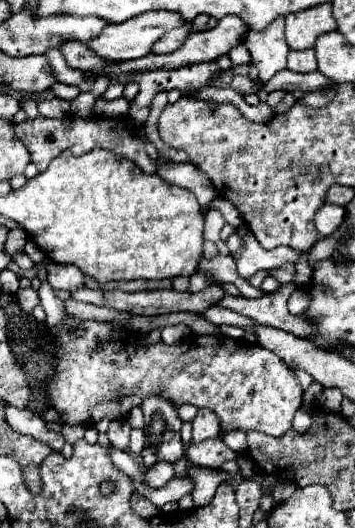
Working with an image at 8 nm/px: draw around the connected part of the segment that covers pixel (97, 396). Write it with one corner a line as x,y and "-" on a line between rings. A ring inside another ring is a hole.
66,318
66,326
56,326
54,330
50,330
50,336
54,342
52,352
56,356
56,366
48,380
48,398
52,408
60,414
60,424
88,426
96,424
102,418
126,420
130,410
142,406
146,398
166,396
166,400
174,406
194,404
198,408
212,410
220,418
222,434
232,430
256,430
270,436
282,436
292,428
292,418
302,406
304,390
292,370
288,366
282,366
282,360
274,352
246,340
228,340
222,336
192,336
190,342
158,342
146,346
146,334
134,332
128,324
120,324
118,320
94,322
76,318
-
76,326
82,328
82,334
68,332

